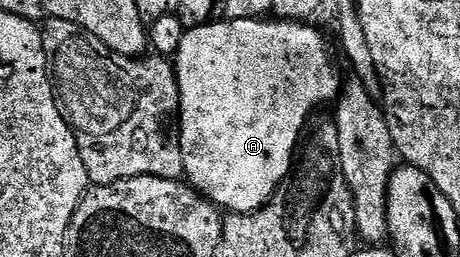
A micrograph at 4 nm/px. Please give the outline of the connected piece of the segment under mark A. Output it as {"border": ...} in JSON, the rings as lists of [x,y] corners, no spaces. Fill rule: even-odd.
{"border":[[[215,19],[209,25],[187,29],[176,54],[184,177],[222,211],[257,213],[263,209],[294,164],[298,136],[310,112],[321,101],[333,102],[340,93],[338,73],[321,31],[293,19],[270,20]]]}

